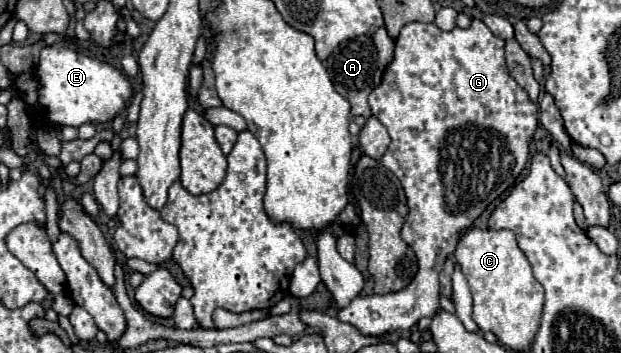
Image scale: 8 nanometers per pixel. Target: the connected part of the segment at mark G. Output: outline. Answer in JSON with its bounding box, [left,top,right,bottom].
[338,19,538,335]

